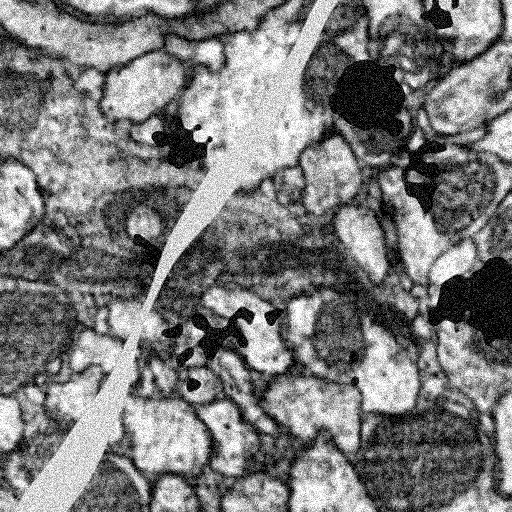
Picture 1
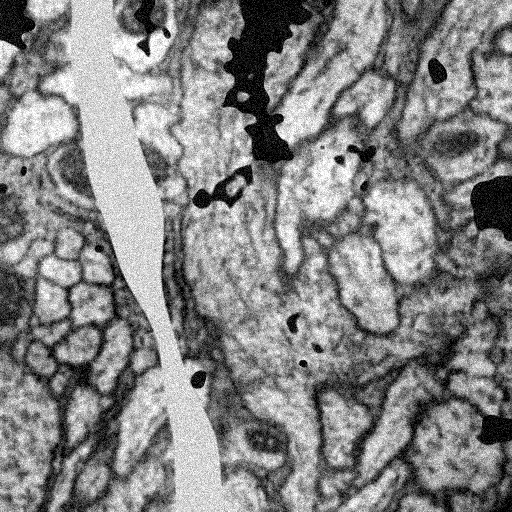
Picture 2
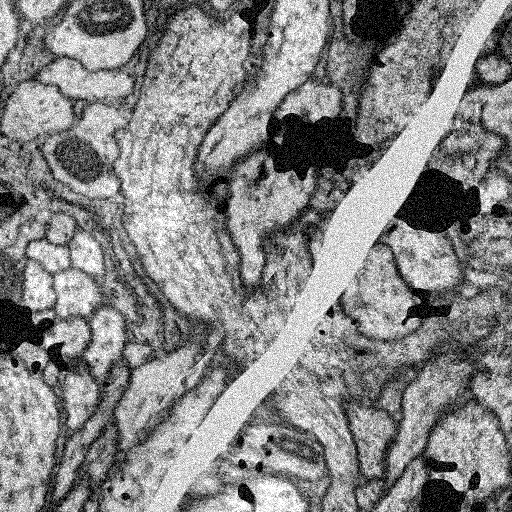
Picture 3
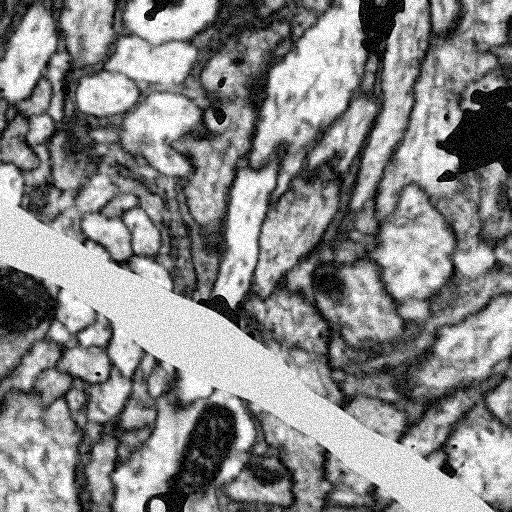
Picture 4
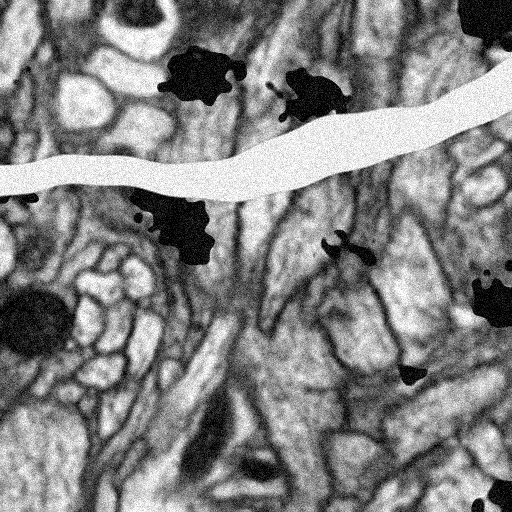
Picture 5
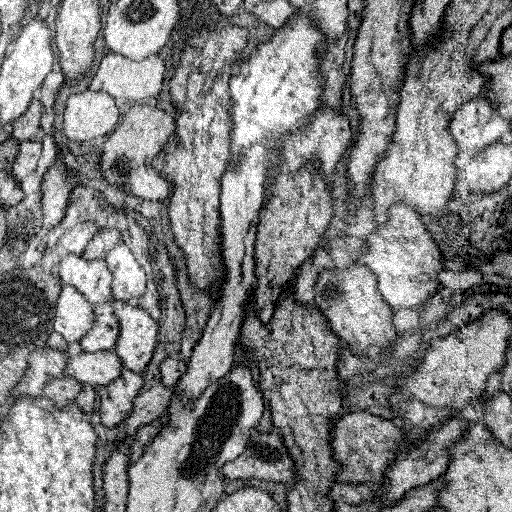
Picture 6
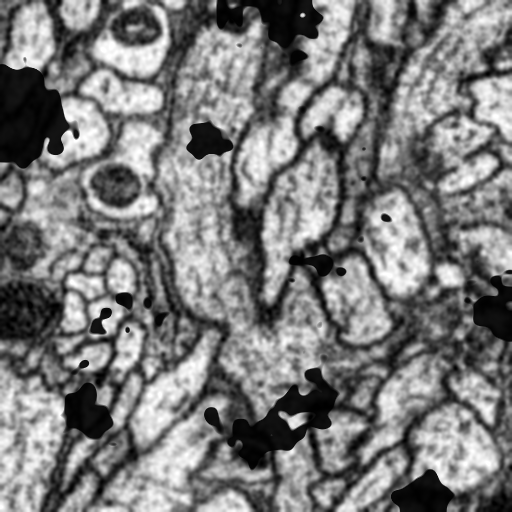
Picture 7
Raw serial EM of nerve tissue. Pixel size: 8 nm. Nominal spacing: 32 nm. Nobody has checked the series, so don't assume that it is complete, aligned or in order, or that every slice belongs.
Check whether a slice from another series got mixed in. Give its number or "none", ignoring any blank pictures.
1

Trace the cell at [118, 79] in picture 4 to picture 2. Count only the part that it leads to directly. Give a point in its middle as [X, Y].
[39, 121]

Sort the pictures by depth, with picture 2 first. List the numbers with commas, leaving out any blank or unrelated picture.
2, 3, 7, 5, 6, 4

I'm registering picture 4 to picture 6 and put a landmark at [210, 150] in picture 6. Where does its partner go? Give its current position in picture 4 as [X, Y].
[232, 141]

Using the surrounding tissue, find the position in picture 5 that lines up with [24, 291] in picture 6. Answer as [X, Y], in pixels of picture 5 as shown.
[43, 304]

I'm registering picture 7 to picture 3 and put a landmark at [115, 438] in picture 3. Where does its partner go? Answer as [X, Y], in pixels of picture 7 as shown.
[125, 446]

